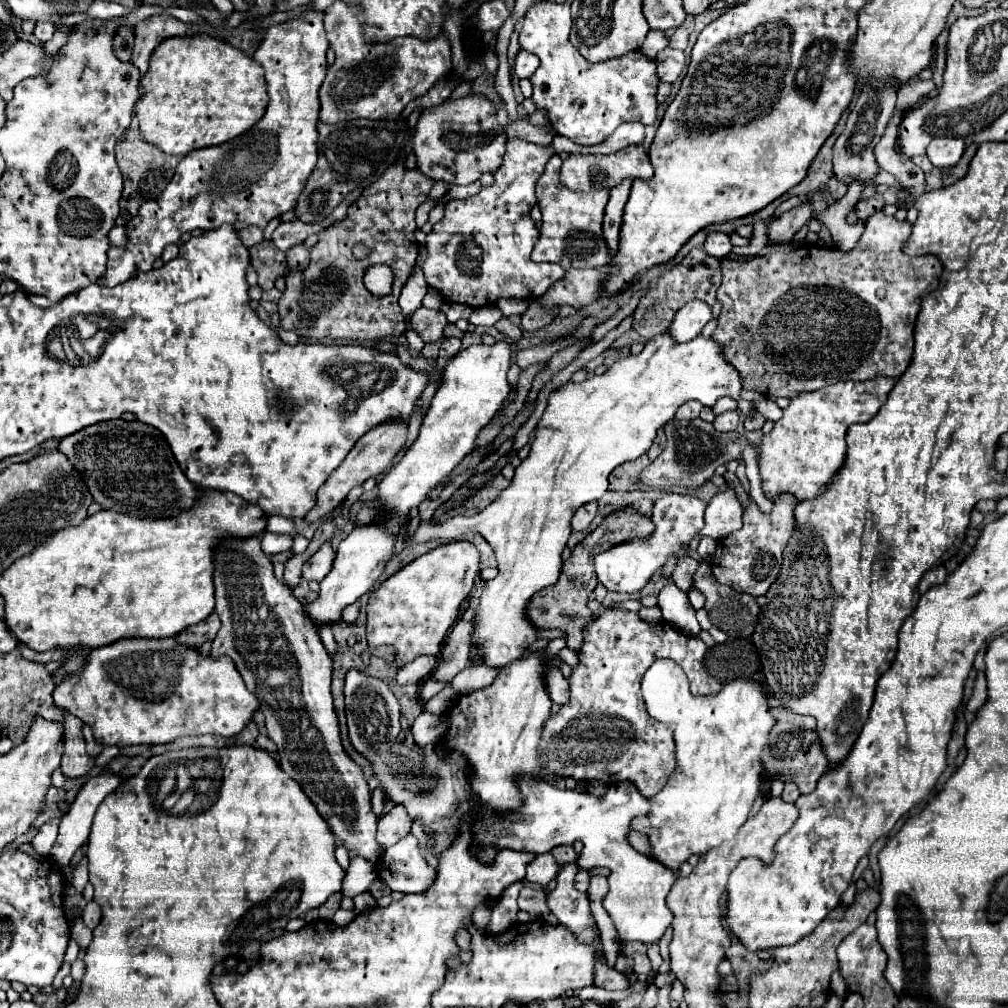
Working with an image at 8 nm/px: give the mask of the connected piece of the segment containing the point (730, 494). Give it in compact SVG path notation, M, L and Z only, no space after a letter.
M728 487L726 491L716 493L708 501L708 507L704 513L704 529L698 535L698 539L704 535L712 539L722 539L740 527L742 527L742 505L734 489Z

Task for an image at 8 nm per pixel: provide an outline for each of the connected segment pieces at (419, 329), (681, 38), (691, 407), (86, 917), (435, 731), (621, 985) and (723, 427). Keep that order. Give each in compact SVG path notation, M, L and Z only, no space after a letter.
M420 307L412 313L412 329L422 337L424 343L440 341L446 325L448 325L448 319L442 311Z
M678 27L676 33L670 37L670 47L686 49L686 45L688 45L688 31L684 27Z
M684 403L680 409L678 409L678 415L676 419L696 419L702 411L702 403Z
M90 901L90 903L84 907L84 911L82 911L82 921L86 923L88 929L94 929L94 927L100 923L100 907L98 907L98 903Z
M422 713L416 717L416 721L412 723L412 735L414 741L420 747L426 747L428 743L436 743L440 741L440 737L446 731L446 719L444 715L432 715L432 713Z
M596 953L596 967L594 967L594 985L604 989L628 989L630 981L624 973L612 969L602 953Z
M728 411L728 413L716 415L714 427L718 431L734 431L738 427L738 411Z

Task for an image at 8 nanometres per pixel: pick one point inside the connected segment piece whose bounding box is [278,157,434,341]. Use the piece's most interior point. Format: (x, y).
(327, 300)

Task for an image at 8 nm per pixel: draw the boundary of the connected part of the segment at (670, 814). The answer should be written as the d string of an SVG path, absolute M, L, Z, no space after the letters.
M658 659L646 671L642 679L642 697L648 713L656 721L668 723L674 729L678 765L666 787L654 797L648 815L648 839L652 845L652 857L668 869L678 871L680 863L684 863L690 855L702 855L718 843L734 837L738 827L742 827L748 819L762 785L764 767L760 753L768 743L770 727L774 727L776 719L768 705L768 695L760 683L752 679L734 679L714 695L692 695L686 674L672 659Z

